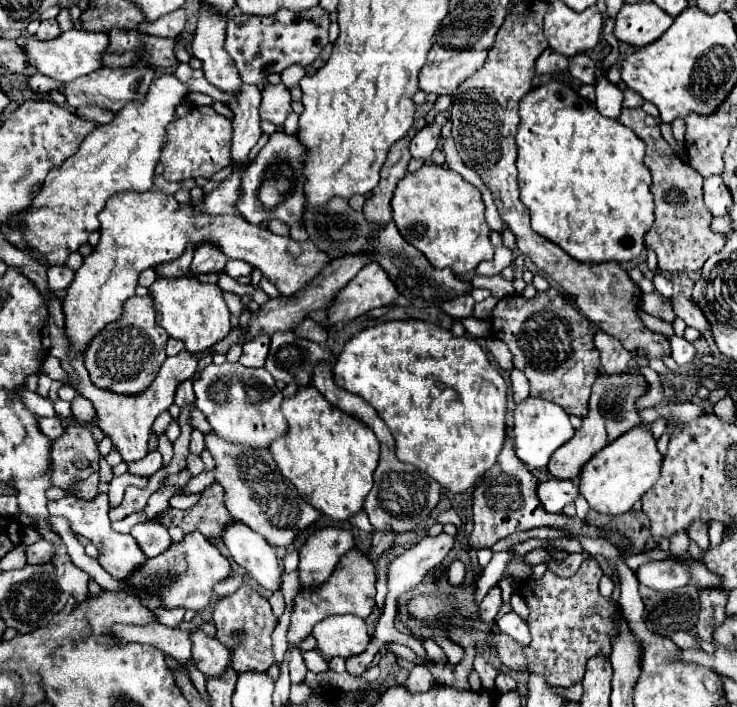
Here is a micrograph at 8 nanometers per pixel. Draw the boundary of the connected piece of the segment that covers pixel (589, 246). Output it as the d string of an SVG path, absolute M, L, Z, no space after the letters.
M547 82L535 90L531 90L519 104L519 130L517 130L517 170L519 170L519 188L521 188L521 202L529 208L531 212L531 226L537 234L545 236L547 240L555 242L561 246L569 256L577 258L579 262L631 262L639 258L639 254L645 248L645 234L649 232L649 226L653 226L653 194L651 194L651 174L649 168L645 166L645 142L627 126L623 126L617 120L605 118L599 114L597 106L591 102L585 102L577 92L573 92L569 86L559 84L559 82Z

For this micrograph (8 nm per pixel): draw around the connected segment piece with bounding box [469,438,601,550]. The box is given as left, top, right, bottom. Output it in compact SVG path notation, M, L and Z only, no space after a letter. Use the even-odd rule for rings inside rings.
M509 438L505 440L497 464L489 470L489 474L483 476L481 484L473 492L473 520L475 528L469 536L469 550L491 548L497 540L507 538L513 532L541 528L541 526L563 530L571 536L601 538L601 534L597 534L593 526L589 526L585 520L579 520L577 516L569 518L565 514L545 514L545 510L541 510L541 502L537 502L537 478L515 456L515 448Z

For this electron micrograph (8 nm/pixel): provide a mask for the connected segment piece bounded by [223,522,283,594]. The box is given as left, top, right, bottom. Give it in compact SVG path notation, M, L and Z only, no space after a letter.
M233 522L223 532L223 542L231 558L265 590L271 594L281 592L283 568L275 556L273 546L265 542L243 522Z

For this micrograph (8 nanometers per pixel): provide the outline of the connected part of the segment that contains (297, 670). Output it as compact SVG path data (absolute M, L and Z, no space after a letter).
M299 648L293 650L293 658L291 658L291 664L289 664L289 670L291 670L291 682L293 682L293 684L305 682L305 674L307 674L309 670L307 670L307 666L305 666L303 654L299 654Z

